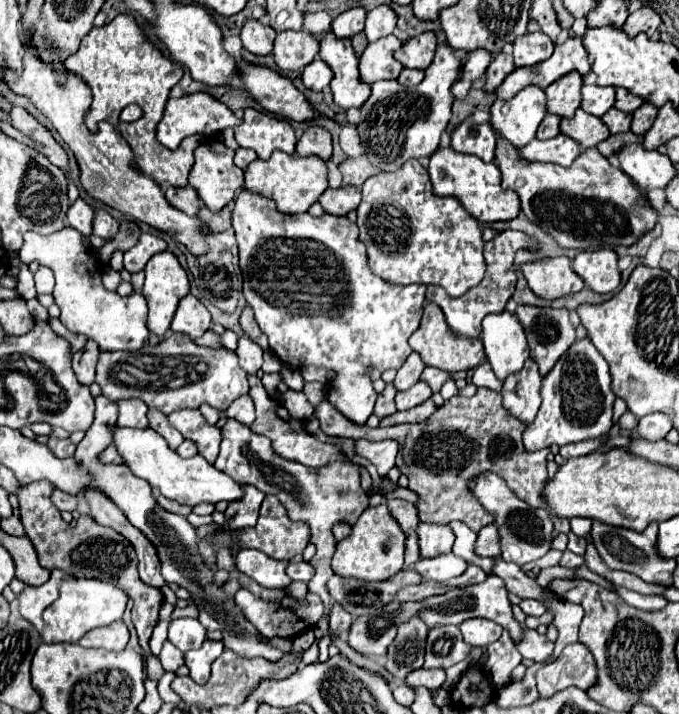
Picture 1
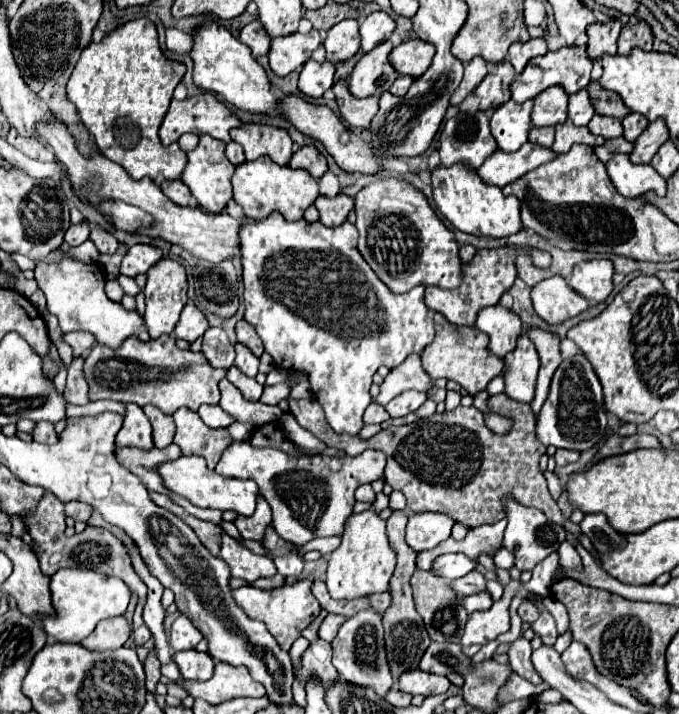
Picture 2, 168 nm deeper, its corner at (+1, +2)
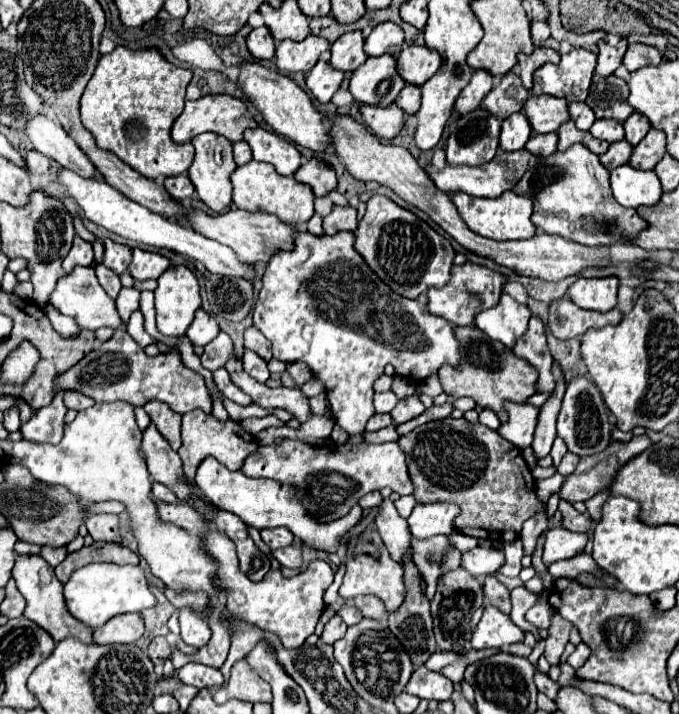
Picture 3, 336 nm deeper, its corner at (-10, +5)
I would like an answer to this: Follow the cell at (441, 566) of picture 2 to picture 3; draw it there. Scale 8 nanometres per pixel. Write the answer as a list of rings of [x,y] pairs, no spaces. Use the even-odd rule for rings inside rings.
[[[473,548],[461,558],[461,566],[471,572],[473,576],[489,576],[495,574],[501,566],[505,564],[505,554],[503,550],[493,550],[493,548]]]

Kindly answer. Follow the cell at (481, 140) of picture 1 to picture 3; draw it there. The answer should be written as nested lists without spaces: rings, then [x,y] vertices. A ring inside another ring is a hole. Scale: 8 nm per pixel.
[[[481,108],[461,116],[457,120],[457,128],[451,132],[451,136],[447,140],[447,150],[445,150],[447,164],[451,164],[451,166],[461,166],[461,164],[479,166],[479,164],[489,162],[499,148],[499,132],[501,132],[501,120]]]

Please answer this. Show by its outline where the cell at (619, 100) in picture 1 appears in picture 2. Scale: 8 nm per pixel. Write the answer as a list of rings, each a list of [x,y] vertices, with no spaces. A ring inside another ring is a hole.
[[[602,87],[590,89],[590,97],[594,101],[594,109],[598,115],[610,115],[616,119],[624,119],[630,113],[628,107],[624,107],[624,103],[620,103],[620,95],[606,91]]]

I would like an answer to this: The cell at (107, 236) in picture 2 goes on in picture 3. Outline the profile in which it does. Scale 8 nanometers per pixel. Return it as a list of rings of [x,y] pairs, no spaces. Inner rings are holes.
[[[103,240],[105,254],[103,254],[103,266],[113,270],[117,276],[127,272],[129,262],[131,262],[131,248],[117,244],[113,240]]]

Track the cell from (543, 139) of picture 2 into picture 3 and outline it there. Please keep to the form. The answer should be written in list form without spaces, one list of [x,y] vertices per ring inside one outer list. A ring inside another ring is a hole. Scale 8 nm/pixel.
[[[533,134],[525,144],[527,152],[535,152],[535,156],[545,158],[557,150],[557,134]]]

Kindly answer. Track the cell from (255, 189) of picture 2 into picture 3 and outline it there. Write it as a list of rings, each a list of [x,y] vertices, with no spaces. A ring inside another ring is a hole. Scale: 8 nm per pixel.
[[[251,160],[249,164],[239,166],[231,174],[233,184],[233,204],[235,208],[247,210],[247,212],[267,212],[275,214],[281,222],[289,224],[303,224],[313,216],[313,192],[305,184],[297,184],[293,176],[281,176],[271,168],[271,164],[261,164]]]

